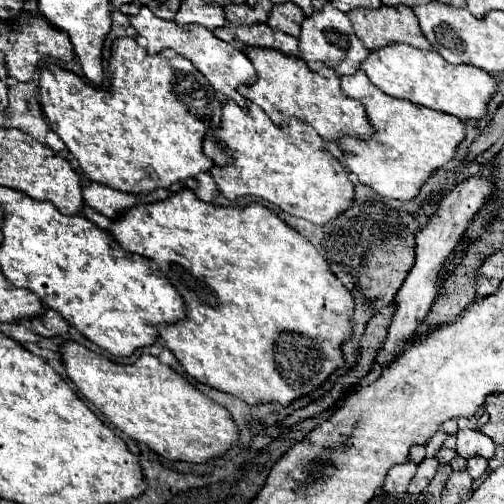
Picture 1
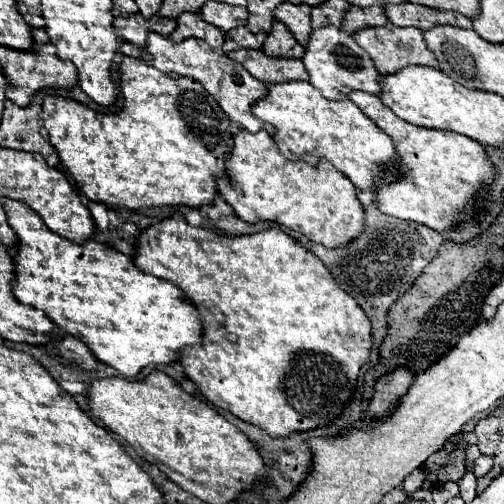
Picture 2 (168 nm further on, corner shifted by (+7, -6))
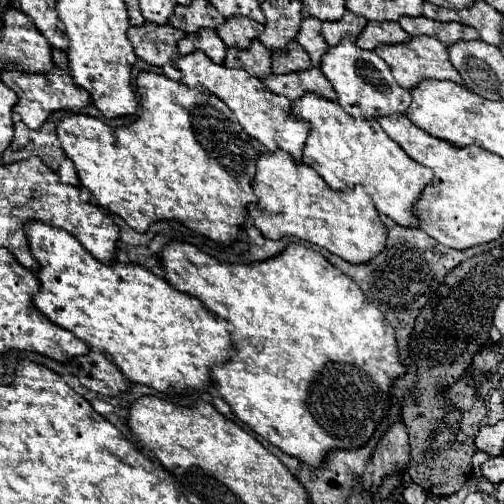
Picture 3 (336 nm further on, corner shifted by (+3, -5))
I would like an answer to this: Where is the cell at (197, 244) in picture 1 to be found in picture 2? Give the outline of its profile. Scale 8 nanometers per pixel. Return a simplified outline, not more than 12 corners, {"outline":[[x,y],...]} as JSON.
{"outline":[[182,212],[134,266],[202,304],[178,362],[270,436],[328,424],[370,320],[278,226]]}

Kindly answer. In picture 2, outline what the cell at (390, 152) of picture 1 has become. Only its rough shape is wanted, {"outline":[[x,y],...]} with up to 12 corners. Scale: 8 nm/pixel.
{"outline":[[374,94],[348,98],[400,160],[380,212],[438,232],[476,216],[494,174],[484,148],[400,120]]}

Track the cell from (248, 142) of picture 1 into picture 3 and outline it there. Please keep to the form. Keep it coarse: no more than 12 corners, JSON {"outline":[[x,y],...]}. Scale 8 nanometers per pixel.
{"outline":[[284,153],[256,163],[266,239],[296,237],[370,263],[388,229],[356,185],[332,191]]}

